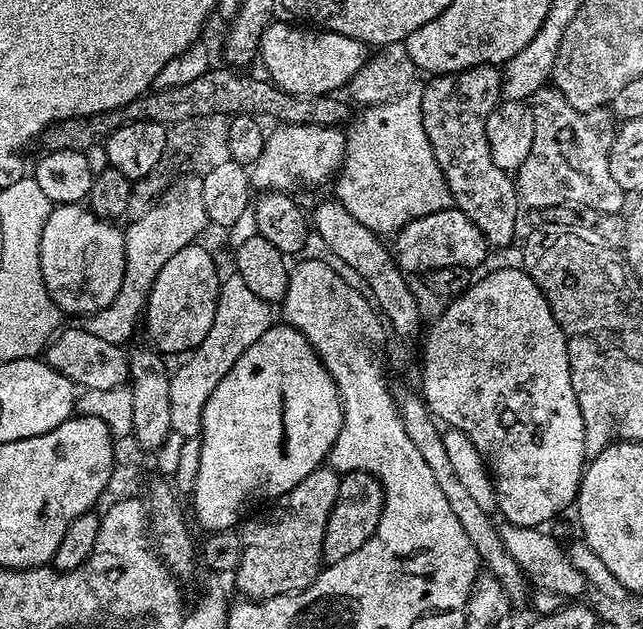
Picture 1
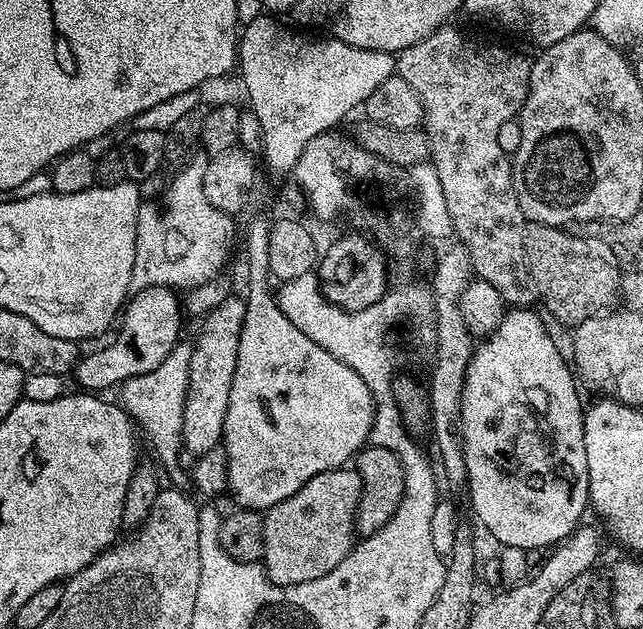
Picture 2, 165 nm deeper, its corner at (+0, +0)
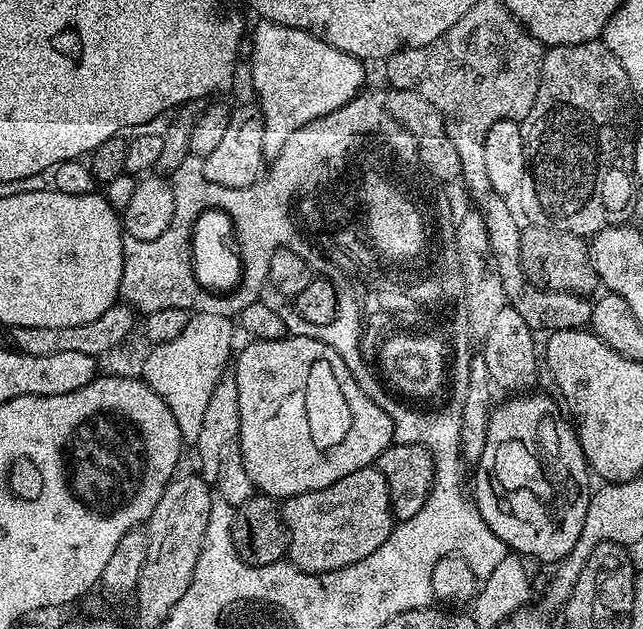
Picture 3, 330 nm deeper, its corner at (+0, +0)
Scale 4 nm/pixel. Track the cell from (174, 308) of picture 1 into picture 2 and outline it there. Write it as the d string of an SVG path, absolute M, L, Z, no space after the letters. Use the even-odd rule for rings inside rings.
M148 287L146 290L133 293L125 303L122 310L118 329L120 328L114 343L96 350L90 354L85 353L77 360L76 367L72 371L73 378L88 392L103 392L102 390L118 385L129 380L130 377L137 377L138 374L148 374L156 370L165 361L165 358L172 352L173 346L179 343L180 330L182 328L182 318L184 312L181 301L176 298L177 293L166 287Z

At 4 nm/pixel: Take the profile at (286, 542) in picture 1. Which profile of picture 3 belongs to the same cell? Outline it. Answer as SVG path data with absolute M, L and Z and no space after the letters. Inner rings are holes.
M369 466L362 470L354 470L354 474L346 474L346 478L338 478L330 486L322 490L310 490L306 494L287 497L283 501L282 511L284 525L288 531L287 559L304 572L337 572L342 566L354 566L354 562L362 562L362 558L370 558L386 538L390 538L394 527L390 490L386 486L386 478L380 469Z

